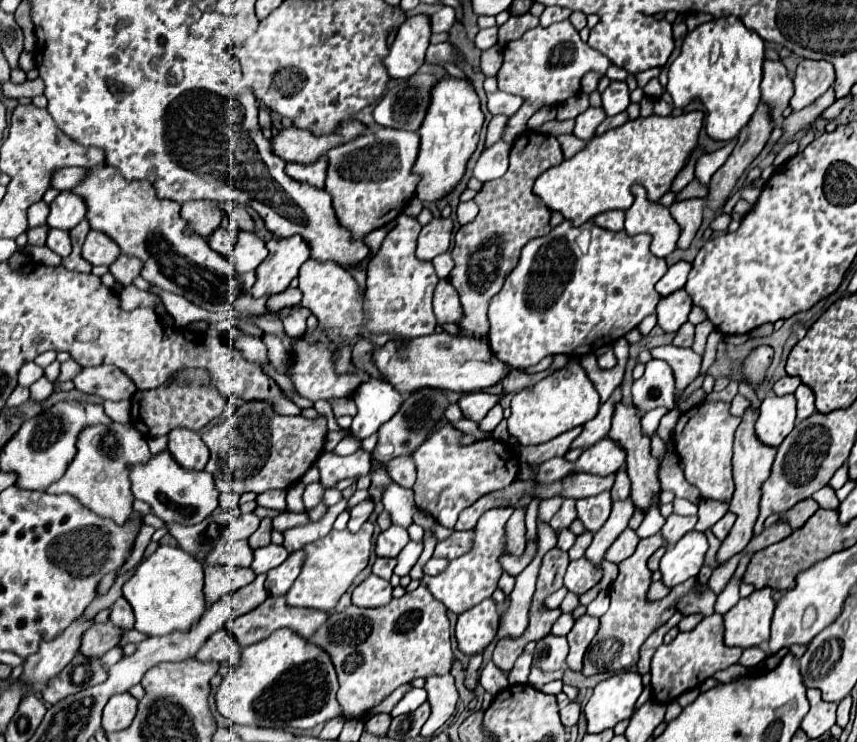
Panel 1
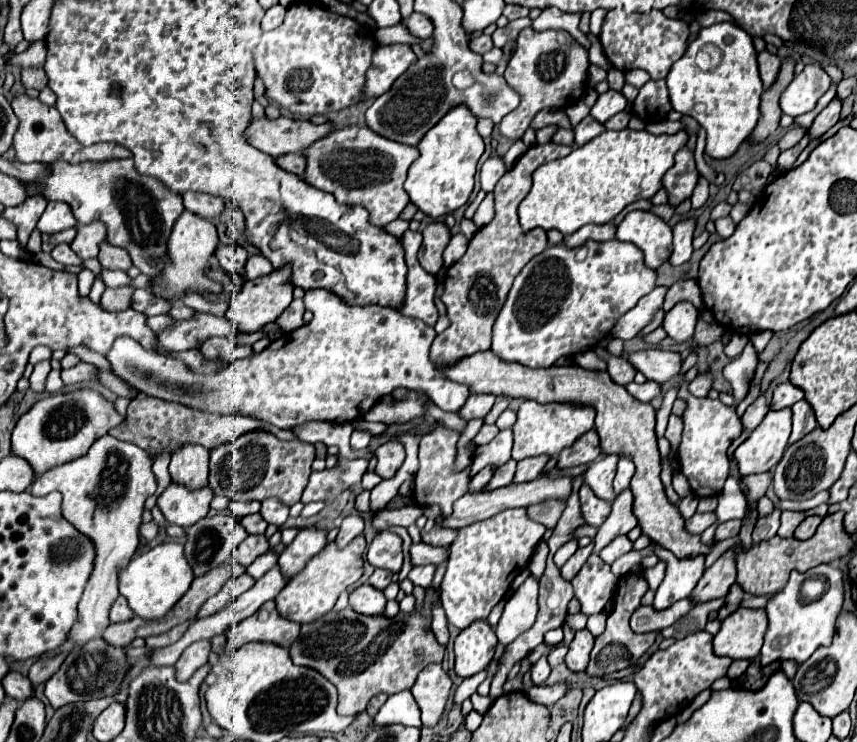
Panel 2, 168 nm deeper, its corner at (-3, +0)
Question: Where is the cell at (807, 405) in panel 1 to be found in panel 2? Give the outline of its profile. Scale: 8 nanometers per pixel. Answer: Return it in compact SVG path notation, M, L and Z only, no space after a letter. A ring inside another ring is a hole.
M807 399L797 401L791 409L793 409L793 433L791 433L789 443L795 443L803 435L807 435L809 431L813 431L817 427L817 419L815 419L813 407L809 405Z

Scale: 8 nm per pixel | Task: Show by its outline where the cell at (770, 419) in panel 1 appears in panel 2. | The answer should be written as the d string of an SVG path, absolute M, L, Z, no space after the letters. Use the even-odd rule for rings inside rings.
M791 407L779 411L769 409L767 417L755 427L755 431L735 449L735 459L739 461L739 473L763 473L773 469L789 443L791 435Z

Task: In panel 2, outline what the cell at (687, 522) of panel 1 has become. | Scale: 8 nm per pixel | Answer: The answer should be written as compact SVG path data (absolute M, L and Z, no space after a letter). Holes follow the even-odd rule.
M695 513L691 519L685 521L685 531L699 535L699 533L703 533L713 523L717 523L715 513Z

